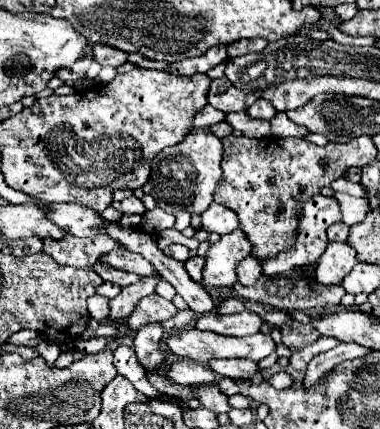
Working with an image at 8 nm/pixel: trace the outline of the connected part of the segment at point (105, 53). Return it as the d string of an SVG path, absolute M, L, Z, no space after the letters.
M95 45L93 51L91 51L93 59L99 63L99 65L111 65L111 67L119 67L127 61L127 55L123 51L117 51L113 47L107 47L107 45Z

